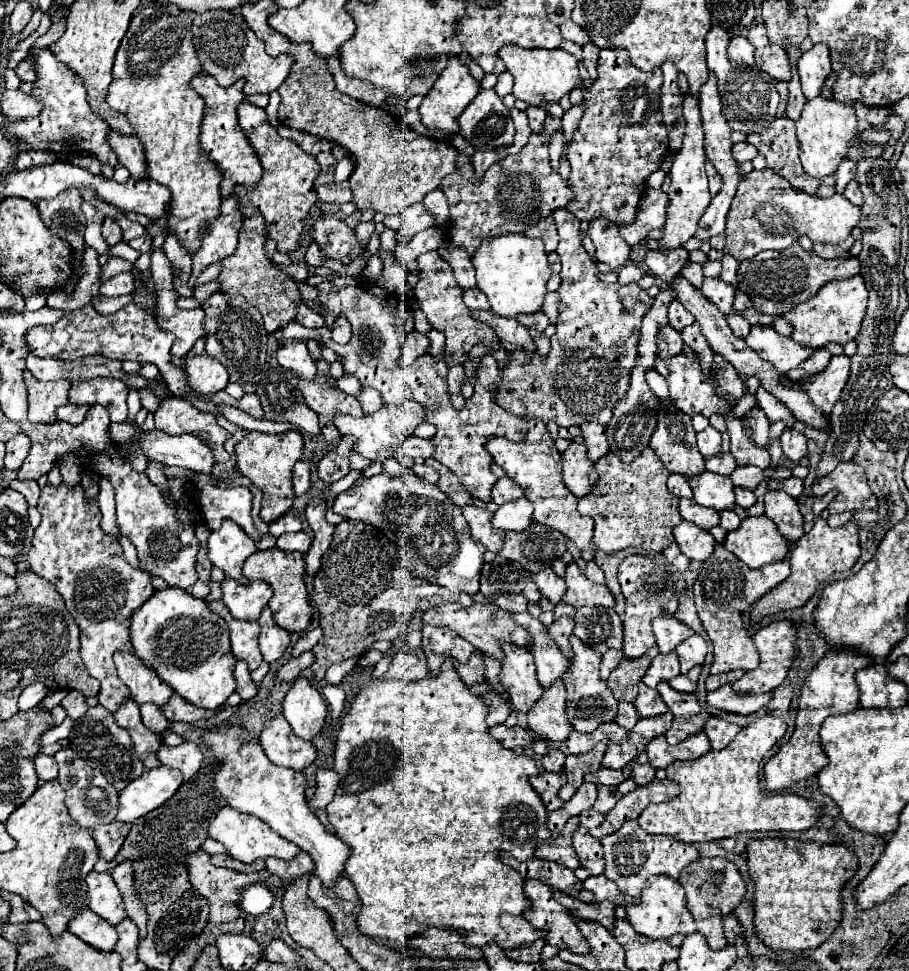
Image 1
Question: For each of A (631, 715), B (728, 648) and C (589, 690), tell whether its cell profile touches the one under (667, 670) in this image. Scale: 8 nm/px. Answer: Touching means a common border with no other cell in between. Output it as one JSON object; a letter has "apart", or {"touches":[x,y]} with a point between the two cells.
{"A":"apart","B":"apart","C":"apart"}

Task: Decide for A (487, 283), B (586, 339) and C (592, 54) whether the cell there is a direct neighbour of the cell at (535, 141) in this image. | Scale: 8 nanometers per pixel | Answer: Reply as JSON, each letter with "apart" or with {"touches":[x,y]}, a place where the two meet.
{"A":{"touches":[494,236]},"B":{"touches":[557,209]},"C":"apart"}

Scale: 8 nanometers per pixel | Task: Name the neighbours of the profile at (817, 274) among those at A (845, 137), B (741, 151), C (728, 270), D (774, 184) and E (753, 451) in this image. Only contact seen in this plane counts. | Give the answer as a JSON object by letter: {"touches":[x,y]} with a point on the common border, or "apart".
{"A":"apart","B":"apart","C":{"touches":[736,274]},"D":{"touches":[768,249]},"E":"apart"}

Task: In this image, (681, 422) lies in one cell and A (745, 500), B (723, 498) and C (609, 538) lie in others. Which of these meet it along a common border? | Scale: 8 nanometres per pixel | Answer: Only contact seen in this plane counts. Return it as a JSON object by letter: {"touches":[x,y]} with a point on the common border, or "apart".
{"A":"apart","B":{"touches":[696,474]},"C":{"touches":[659,459]}}

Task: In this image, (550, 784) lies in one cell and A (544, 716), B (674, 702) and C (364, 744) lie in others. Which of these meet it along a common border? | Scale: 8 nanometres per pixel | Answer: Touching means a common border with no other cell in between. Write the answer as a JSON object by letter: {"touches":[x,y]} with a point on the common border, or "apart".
{"A":"apart","B":"apart","C":{"touches":[536,792]}}

